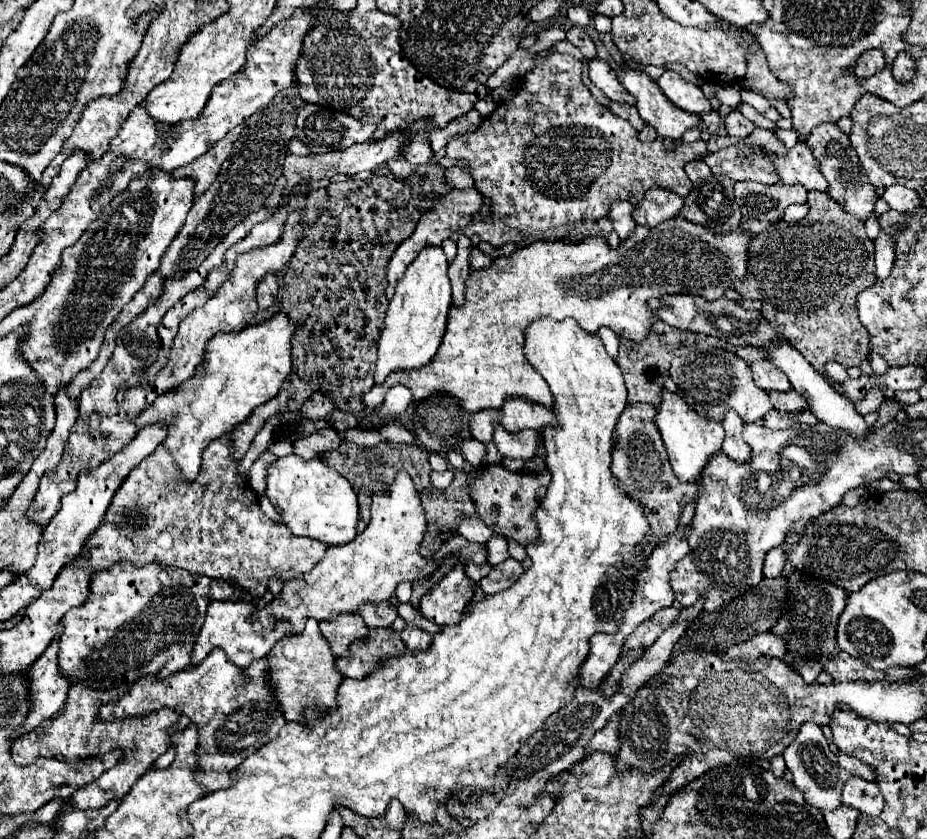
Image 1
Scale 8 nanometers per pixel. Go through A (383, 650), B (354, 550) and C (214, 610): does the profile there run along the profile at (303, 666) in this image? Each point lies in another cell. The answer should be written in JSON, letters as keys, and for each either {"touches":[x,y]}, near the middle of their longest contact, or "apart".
{"A":{"touches":[337,670]},"B":{"touches":[304,626]},"C":{"touches":[275,643]}}

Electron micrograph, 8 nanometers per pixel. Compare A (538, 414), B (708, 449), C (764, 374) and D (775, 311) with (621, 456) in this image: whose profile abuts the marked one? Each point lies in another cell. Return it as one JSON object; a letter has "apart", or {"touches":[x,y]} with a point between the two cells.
{"A":"apart","B":{"touches":[666,452]},"C":"apart","D":"apart"}

